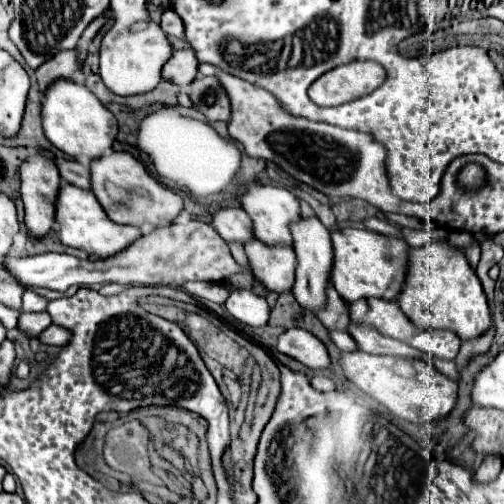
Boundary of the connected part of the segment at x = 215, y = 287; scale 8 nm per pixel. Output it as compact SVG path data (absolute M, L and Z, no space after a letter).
M185 283L183 289L195 299L209 299L215 303L223 303L231 293L223 283Z

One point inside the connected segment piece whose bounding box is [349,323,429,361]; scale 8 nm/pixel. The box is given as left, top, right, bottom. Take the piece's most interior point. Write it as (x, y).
(370, 341)

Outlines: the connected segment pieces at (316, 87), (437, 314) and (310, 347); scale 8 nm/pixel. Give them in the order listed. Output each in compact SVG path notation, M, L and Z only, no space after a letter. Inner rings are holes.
M349 61L323 73L309 87L309 99L319 107L347 103L355 97L367 95L385 81L385 69L375 61Z
M429 243L409 251L409 277L397 303L419 329L449 329L463 341L475 339L493 327L491 309L479 277L469 267L465 255L453 251L449 243Z
M293 327L281 333L277 341L277 349L301 361L303 365L307 365L312 370L328 368L331 364L325 345L313 333L299 329L299 327Z

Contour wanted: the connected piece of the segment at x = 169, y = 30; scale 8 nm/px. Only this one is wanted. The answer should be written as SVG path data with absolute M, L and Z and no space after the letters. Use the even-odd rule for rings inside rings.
M165 9L163 15L161 15L161 29L167 33L167 35L173 35L177 39L185 39L185 27L183 27L183 21L181 17L173 11L173 9Z

